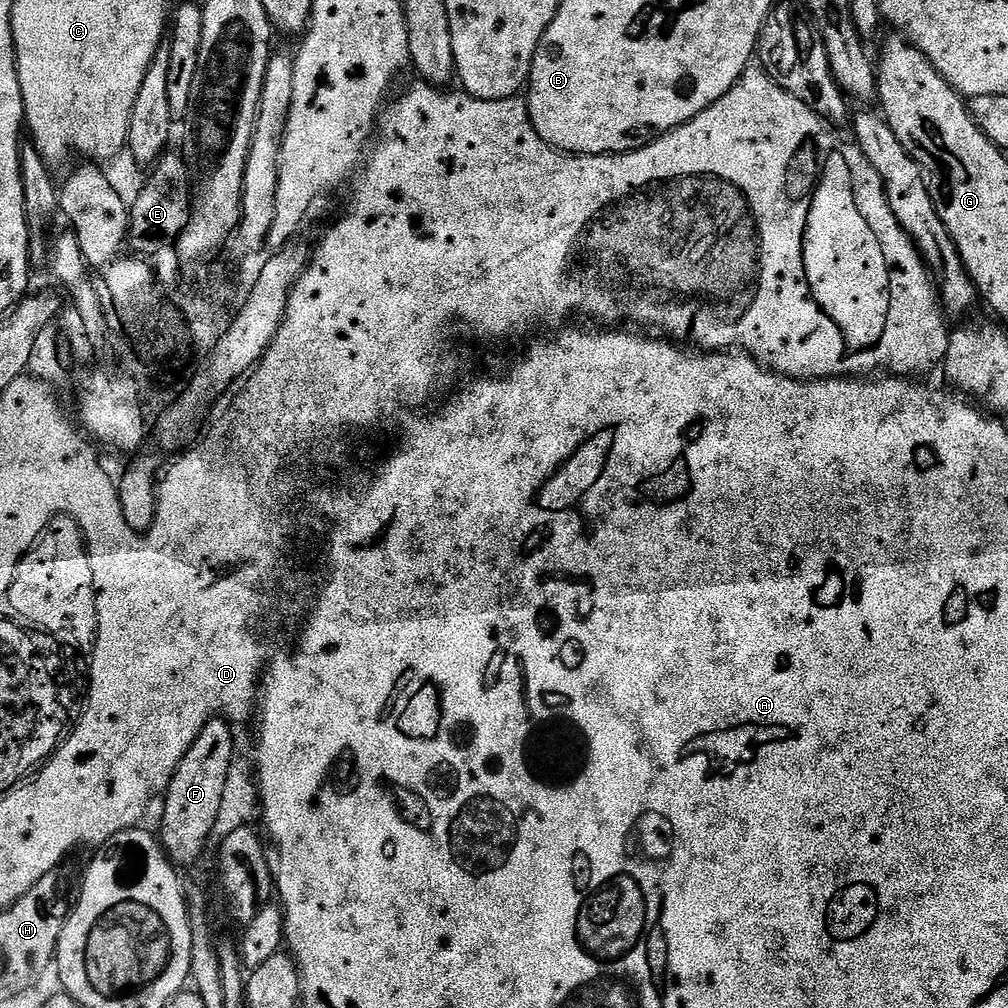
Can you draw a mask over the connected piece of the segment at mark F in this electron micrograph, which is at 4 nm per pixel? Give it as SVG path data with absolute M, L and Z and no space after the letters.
M213 718L202 726L202 734L194 738L194 746L186 750L174 778L168 783L167 792L163 793L164 816L158 821L158 839L164 845L164 853L169 860L177 866L183 864L196 864L200 860L200 855L204 852L204 847L208 844L208 839L213 839L215 830L215 819L218 816L218 808L222 803L222 792L226 787L227 774L230 772L232 760L238 756L236 746L237 733L232 733L233 725L224 718Z

